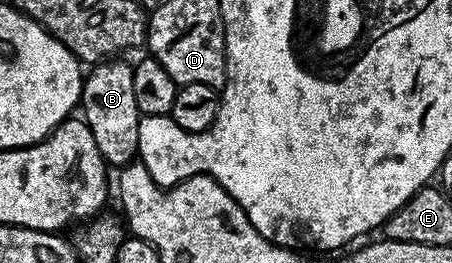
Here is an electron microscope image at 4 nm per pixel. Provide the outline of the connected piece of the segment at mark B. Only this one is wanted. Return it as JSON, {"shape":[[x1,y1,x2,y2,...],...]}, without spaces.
{"shape":[[110,59,101,62,99,65,92,66,84,74,81,83,81,104,80,112,83,119,88,123,91,135,95,135,95,147,99,147,99,155,105,160,106,166,120,167,130,165,138,156,139,147,139,127,137,122,139,114,135,107,135,86,133,83,133,65,130,62,121,61,125,59]]}

